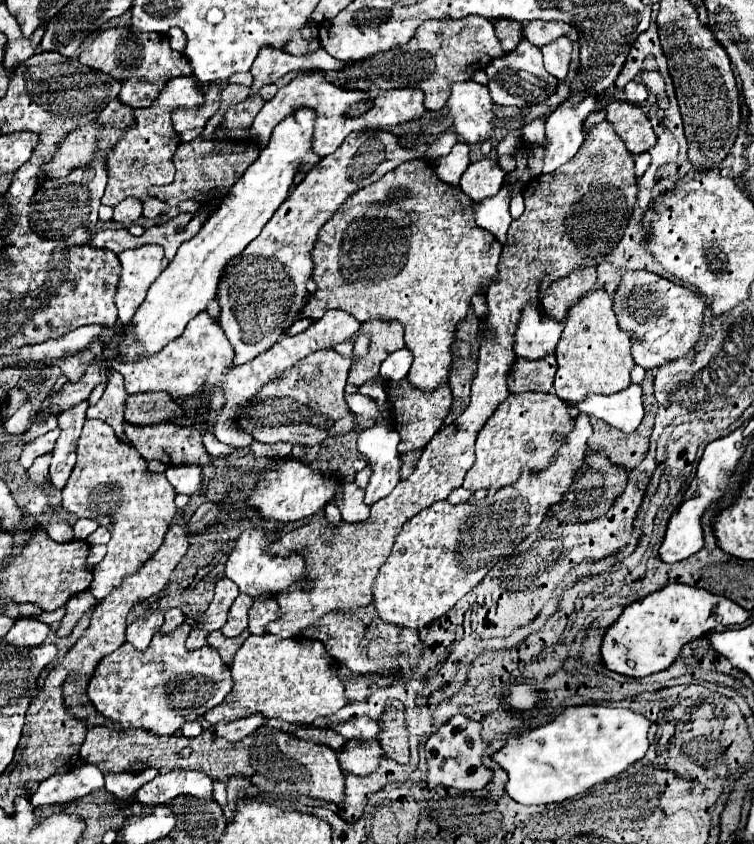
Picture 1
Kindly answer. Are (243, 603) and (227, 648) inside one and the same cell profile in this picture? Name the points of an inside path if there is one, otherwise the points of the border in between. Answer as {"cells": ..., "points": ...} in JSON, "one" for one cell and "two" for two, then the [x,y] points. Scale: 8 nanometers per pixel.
{"cells":"two","points":[[220,630],[222,632],[222,635],[225,635],[229,638],[237,637],[238,635],[241,635],[245,630],[248,630]]}

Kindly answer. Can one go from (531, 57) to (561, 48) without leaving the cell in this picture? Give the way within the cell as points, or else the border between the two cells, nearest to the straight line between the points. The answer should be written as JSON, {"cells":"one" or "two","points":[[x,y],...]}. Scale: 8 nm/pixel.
{"cells":"two","points":[[541,48],[546,71],[551,73],[556,79],[559,79],[559,81]]}

